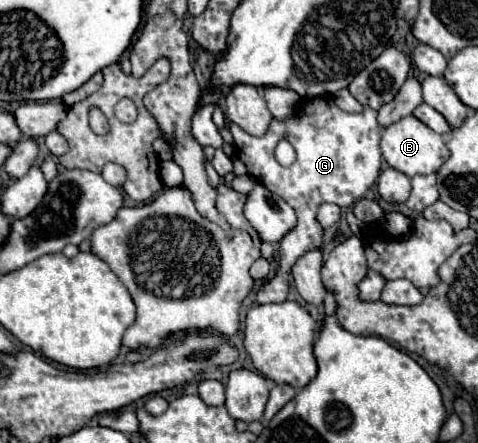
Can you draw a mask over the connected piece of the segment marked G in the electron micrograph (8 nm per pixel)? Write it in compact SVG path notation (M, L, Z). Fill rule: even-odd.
M317 97L301 105L299 115L287 121L271 121L269 131L263 137L253 137L241 127L231 123L231 133L235 139L235 155L245 163L247 173L255 177L265 189L277 193L285 199L297 213L297 225L281 239L281 261L277 275L267 281L257 293L257 305L261 303L283 303L289 289L289 273L293 263L307 251L319 249L323 239L323 229L315 219L315 211L321 203L335 203L339 207L349 207L357 197L361 199L365 191L377 181L381 171L381 127L377 123L377 111L365 107L363 113L345 113L329 97ZM287 137L293 145L297 159L293 165L283 167L275 159L275 147L279 139Z

